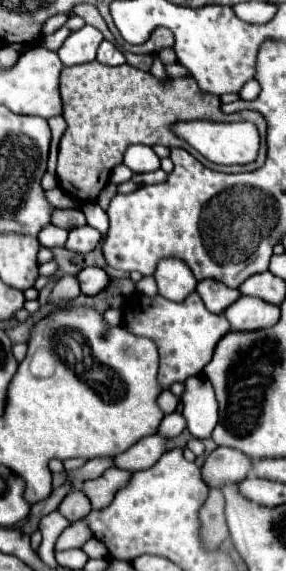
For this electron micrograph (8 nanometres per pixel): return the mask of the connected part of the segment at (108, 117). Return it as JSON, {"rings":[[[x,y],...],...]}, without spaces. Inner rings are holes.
{"rings":[[[91,61],[75,67],[65,67],[61,73],[61,99],[67,131],[59,143],[57,177],[65,193],[71,193],[81,201],[97,199],[101,189],[109,183],[111,169],[121,163],[129,145],[141,143],[183,147],[203,163],[203,155],[189,147],[187,141],[177,137],[171,131],[171,125],[191,119],[229,123],[229,115],[221,111],[219,97],[203,93],[193,77],[159,83],[149,73],[139,71],[127,63],[119,67],[105,67],[97,61]]]}

